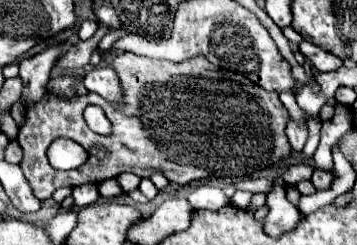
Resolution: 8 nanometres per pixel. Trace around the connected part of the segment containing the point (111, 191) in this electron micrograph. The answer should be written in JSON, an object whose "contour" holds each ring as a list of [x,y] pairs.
{"contour":[[[106,180],[106,182],[98,184],[98,194],[102,198],[118,198],[118,196],[122,196],[122,190],[116,180]]]}

